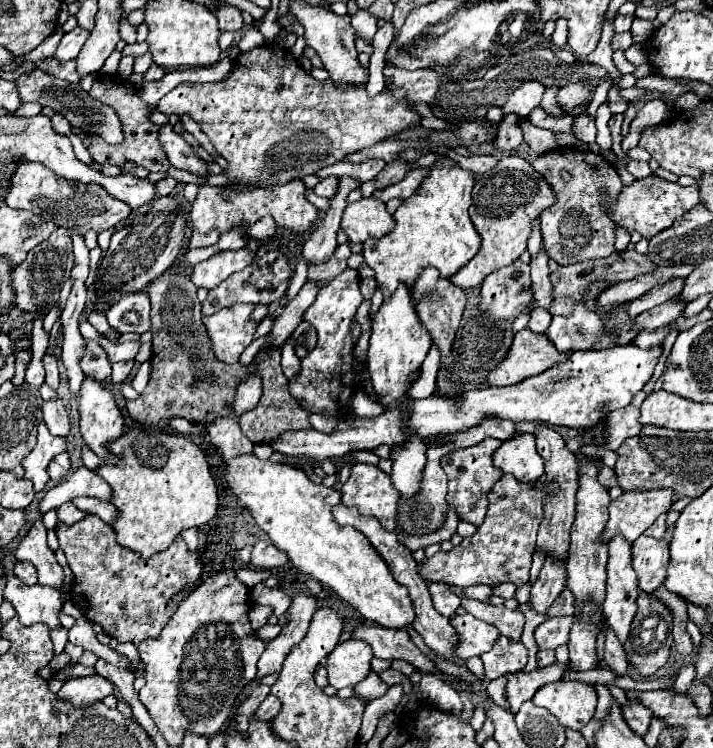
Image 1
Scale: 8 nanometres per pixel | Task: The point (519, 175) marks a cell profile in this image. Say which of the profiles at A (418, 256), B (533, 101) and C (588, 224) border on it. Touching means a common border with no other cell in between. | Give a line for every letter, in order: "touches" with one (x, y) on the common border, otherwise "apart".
A: touches (476, 231)
B: apart
C: touches (549, 184)

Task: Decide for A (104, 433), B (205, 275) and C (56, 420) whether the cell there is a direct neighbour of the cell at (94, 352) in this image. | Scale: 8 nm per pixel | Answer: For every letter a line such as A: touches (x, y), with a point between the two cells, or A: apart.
A: touches (96, 380)
B: apart
C: apart

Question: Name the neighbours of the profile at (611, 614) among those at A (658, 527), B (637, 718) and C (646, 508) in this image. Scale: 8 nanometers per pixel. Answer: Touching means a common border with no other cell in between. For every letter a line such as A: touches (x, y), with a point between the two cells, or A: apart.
A: apart
B: apart
C: touches (620, 535)

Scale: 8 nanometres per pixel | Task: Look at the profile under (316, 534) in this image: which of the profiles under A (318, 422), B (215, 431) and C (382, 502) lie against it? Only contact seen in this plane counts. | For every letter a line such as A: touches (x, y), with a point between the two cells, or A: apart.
A: apart
B: touches (238, 456)
C: touches (341, 494)

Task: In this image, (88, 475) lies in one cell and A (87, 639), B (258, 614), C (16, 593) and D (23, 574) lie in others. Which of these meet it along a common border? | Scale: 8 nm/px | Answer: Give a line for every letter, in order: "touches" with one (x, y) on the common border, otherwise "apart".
A: apart
B: apart
C: apart
D: apart

